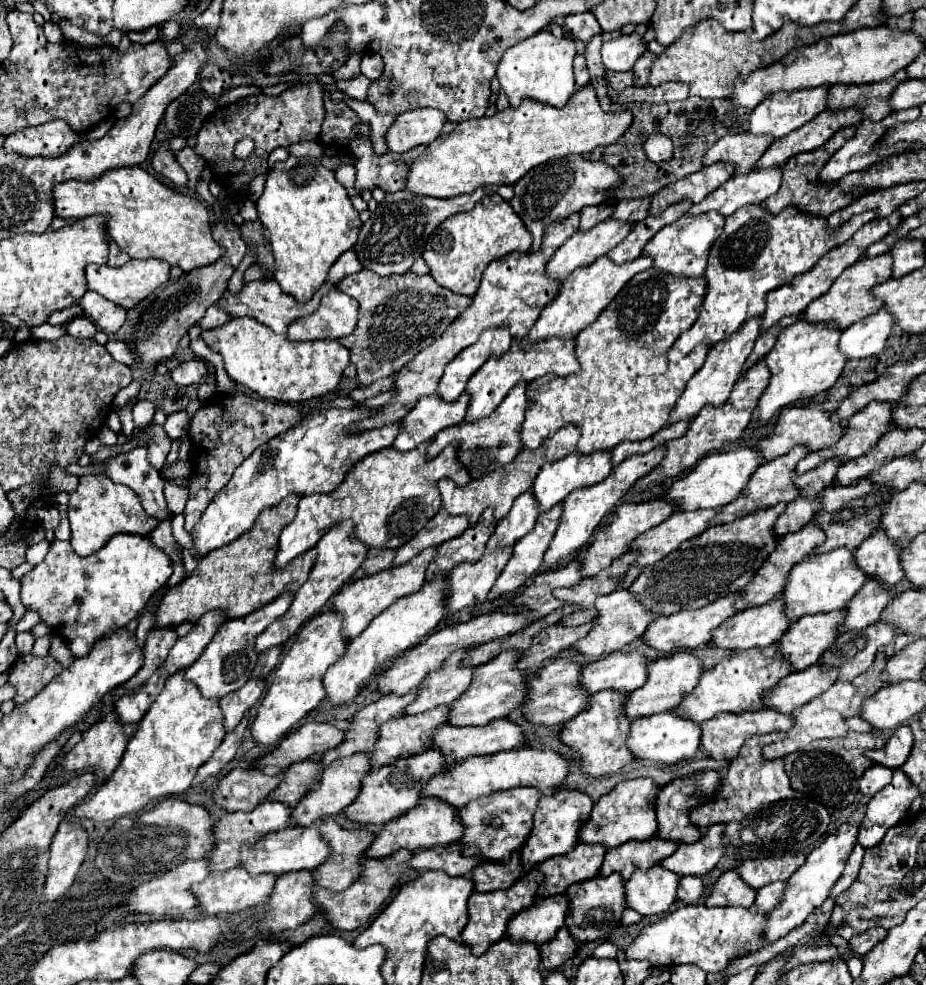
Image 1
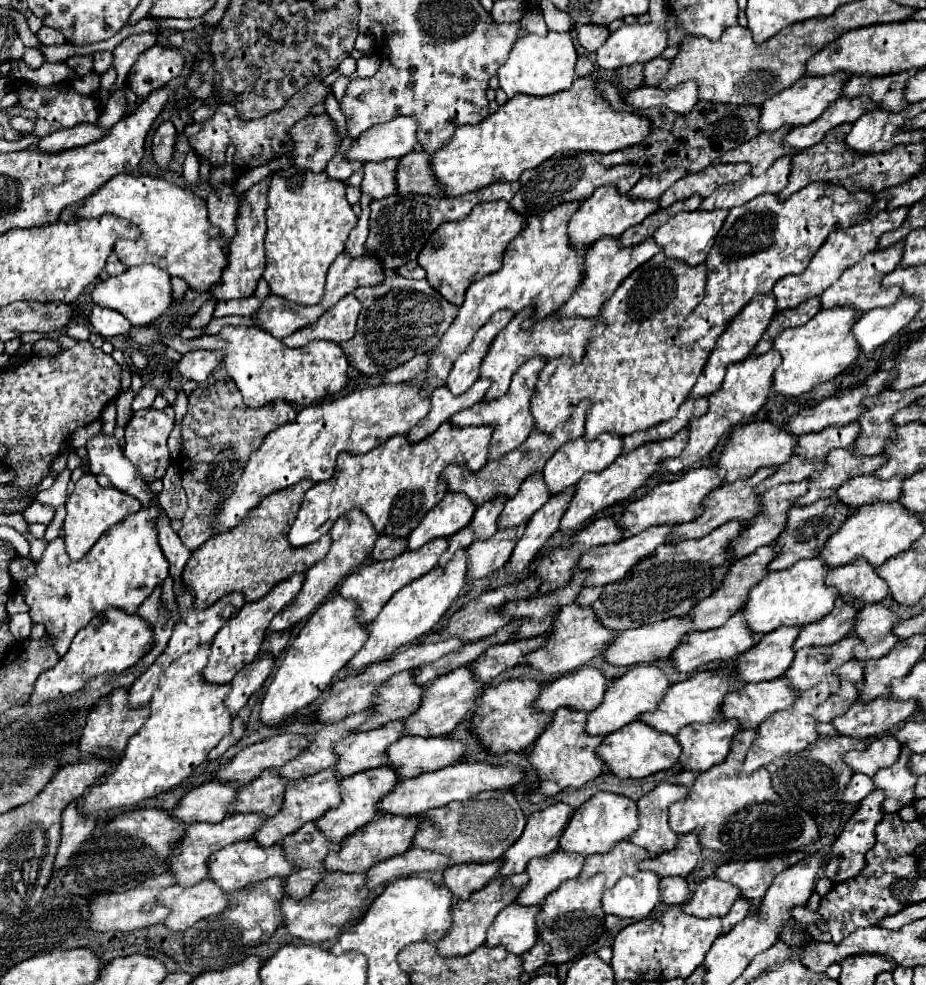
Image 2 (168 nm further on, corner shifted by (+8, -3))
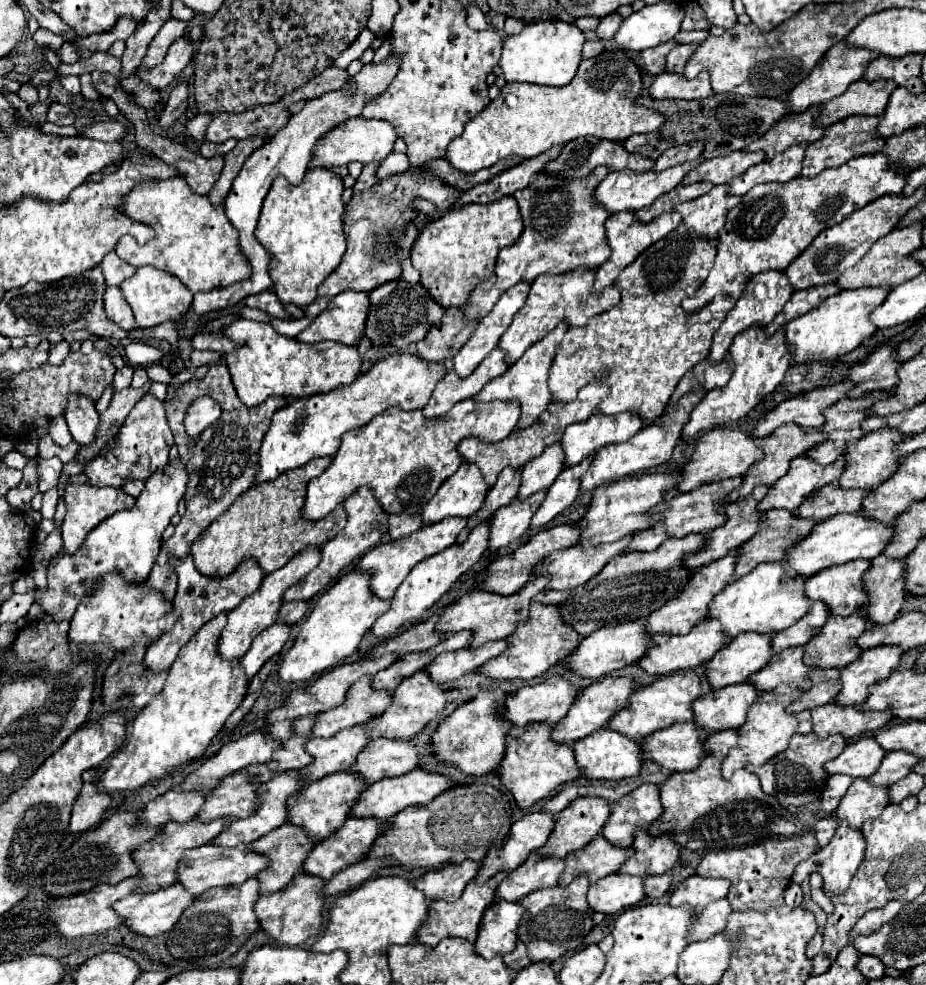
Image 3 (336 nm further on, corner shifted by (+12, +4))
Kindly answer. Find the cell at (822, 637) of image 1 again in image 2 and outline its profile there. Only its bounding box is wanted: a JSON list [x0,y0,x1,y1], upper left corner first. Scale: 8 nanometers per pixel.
[732,627,800,689]

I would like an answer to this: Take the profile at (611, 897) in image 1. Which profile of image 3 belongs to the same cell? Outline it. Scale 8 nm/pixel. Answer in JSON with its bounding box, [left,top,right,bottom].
[518,874,594,962]

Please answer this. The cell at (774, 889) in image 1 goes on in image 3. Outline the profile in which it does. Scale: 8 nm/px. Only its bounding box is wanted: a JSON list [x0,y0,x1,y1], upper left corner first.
[692,898,732,940]

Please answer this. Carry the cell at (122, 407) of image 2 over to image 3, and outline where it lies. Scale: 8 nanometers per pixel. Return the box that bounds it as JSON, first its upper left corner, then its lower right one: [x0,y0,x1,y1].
[114,366,134,390]

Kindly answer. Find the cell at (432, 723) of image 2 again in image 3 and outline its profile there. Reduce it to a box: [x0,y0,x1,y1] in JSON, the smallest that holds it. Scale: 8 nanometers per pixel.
[366,670,446,740]

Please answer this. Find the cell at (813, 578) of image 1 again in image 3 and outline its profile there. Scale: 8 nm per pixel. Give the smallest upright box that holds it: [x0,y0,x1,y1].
[710,562,812,636]

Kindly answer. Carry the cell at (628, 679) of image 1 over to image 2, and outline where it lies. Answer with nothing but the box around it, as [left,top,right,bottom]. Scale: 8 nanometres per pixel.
[534,667,606,713]

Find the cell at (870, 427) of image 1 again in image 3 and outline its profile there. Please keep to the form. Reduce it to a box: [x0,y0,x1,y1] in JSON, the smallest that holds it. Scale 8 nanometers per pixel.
[726,424,826,502]

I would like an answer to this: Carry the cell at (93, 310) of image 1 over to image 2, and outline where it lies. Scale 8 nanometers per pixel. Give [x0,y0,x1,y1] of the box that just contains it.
[90,305,132,337]

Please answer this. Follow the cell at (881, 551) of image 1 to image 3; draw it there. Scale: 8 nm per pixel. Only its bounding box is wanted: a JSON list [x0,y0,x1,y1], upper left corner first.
[806,560,868,616]

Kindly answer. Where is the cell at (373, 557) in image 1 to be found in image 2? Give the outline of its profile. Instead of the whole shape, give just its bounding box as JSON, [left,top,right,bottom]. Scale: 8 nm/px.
[372,537,408,561]

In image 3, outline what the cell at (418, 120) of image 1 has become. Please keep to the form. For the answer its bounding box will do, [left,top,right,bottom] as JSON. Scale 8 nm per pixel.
[310,116,398,168]

